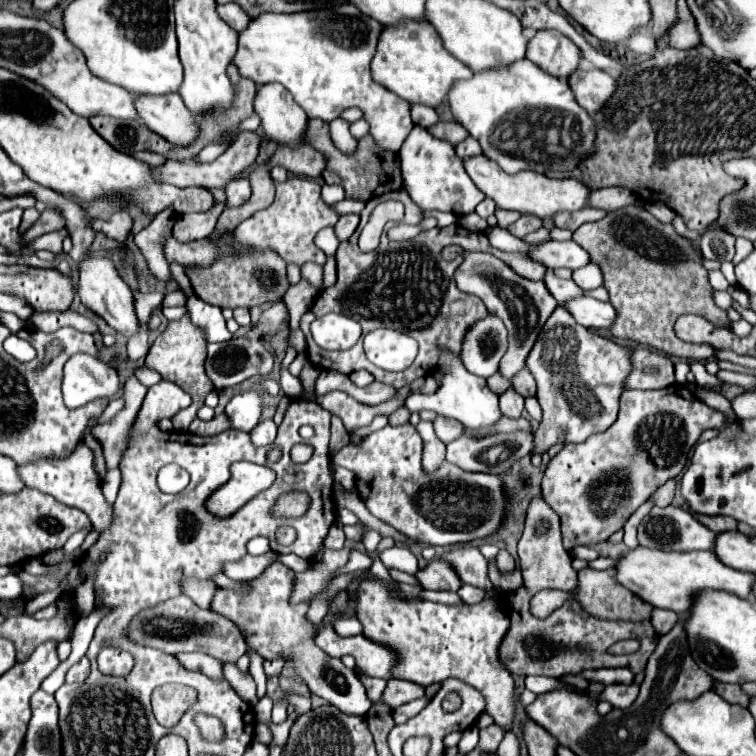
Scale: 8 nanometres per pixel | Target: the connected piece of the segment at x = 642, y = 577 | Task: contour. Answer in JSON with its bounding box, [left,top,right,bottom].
[614,546,752,614]

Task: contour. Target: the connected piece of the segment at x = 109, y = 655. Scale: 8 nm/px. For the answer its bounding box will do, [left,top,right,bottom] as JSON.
[98,646,132,676]

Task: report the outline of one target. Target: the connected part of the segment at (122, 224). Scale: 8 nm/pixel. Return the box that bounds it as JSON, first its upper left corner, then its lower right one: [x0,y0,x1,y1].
[92,212,134,248]

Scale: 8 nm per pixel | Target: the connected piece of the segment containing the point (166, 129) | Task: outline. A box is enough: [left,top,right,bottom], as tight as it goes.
[136,94,198,144]

